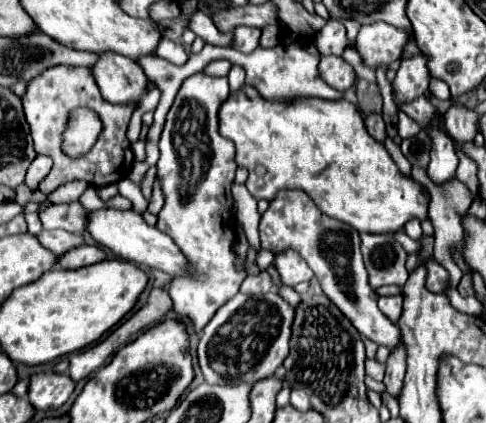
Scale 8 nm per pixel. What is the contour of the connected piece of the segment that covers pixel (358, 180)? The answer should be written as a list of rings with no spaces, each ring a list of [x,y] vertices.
[[[243,85],[243,89],[231,93],[229,99],[221,105],[219,131],[225,139],[235,143],[235,161],[239,167],[245,167],[249,171],[249,179],[245,185],[257,201],[271,201],[279,189],[297,187],[303,189],[325,215],[351,225],[359,233],[397,233],[411,219],[429,219],[429,199],[421,183],[397,169],[383,143],[377,143],[365,131],[363,115],[355,109],[353,103],[345,99],[297,99],[295,103],[283,103],[269,101],[253,91],[253,87]]]

